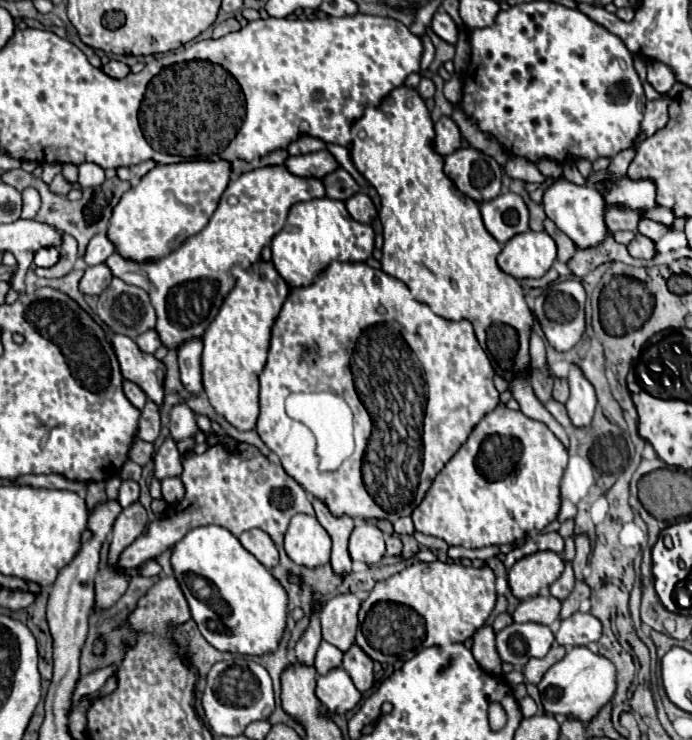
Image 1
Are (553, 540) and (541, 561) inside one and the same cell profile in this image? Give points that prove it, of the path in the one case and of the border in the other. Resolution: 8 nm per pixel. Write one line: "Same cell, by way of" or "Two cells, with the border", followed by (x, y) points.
Two cells, with the border (510, 569), (523, 556), (528, 556), (538, 551), (552, 550), (562, 555)

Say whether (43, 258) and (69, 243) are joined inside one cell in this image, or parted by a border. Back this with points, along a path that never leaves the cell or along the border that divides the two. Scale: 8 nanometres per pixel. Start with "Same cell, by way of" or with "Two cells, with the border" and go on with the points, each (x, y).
Two cells, with the border (34, 266), (41, 268), (52, 268), (53, 266), (55, 266), (55, 264), (57, 264), (60, 258), (59, 249)

